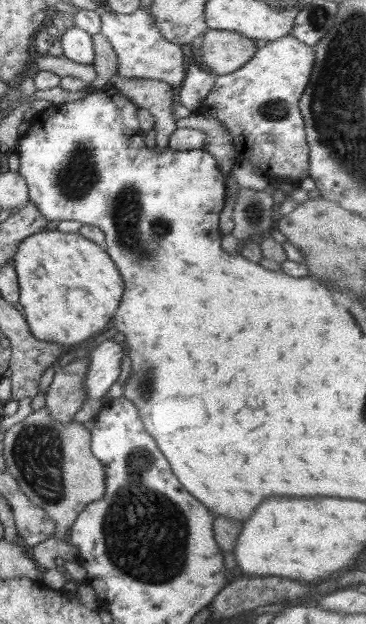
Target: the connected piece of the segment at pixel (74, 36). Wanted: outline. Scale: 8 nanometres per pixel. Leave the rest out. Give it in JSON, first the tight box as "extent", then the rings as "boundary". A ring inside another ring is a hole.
{"extent":[61,26,95,65],"boundary":[[[76,26],[68,28],[61,36],[63,57],[72,62],[92,65],[95,59],[92,36]]]}

